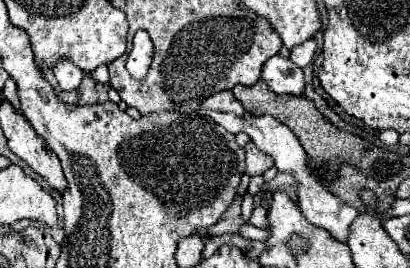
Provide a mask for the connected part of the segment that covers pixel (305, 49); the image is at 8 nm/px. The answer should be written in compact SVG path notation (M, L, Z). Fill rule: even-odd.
M310 38L310 40L306 40L304 44L298 44L296 48L290 50L290 60L292 60L296 66L304 68L306 64L312 62L314 52L316 52L316 42Z

